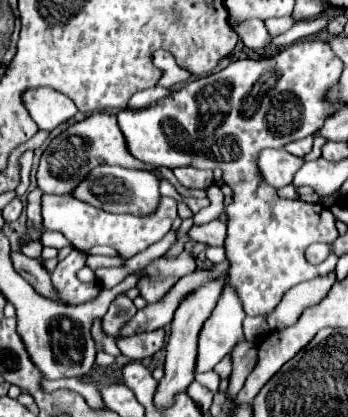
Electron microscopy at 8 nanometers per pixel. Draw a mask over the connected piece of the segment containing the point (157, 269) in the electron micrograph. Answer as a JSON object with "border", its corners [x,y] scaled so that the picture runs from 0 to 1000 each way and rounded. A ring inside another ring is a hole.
{"border":[[[526,600],[503,619],[463,614],[428,628],[428,638],[417,638],[411,647],[388,652],[388,662],[399,662],[394,671],[399,710],[422,729],[440,729],[440,719],[463,719],[463,710],[474,710],[474,700],[497,691],[497,671],[514,671],[520,662],[532,662],[532,652],[560,652],[560,647],[566,633],[543,600]]]}

